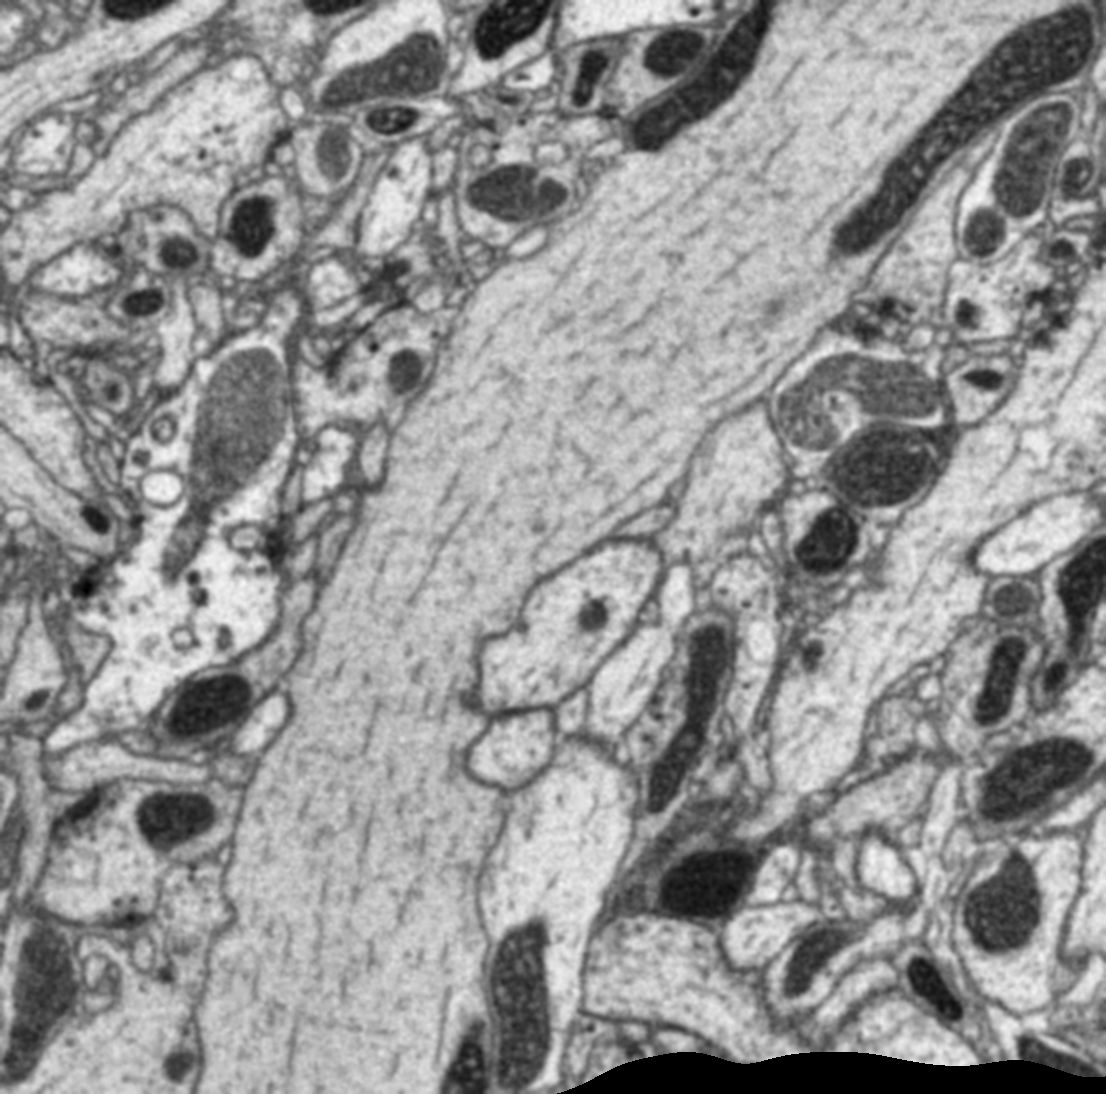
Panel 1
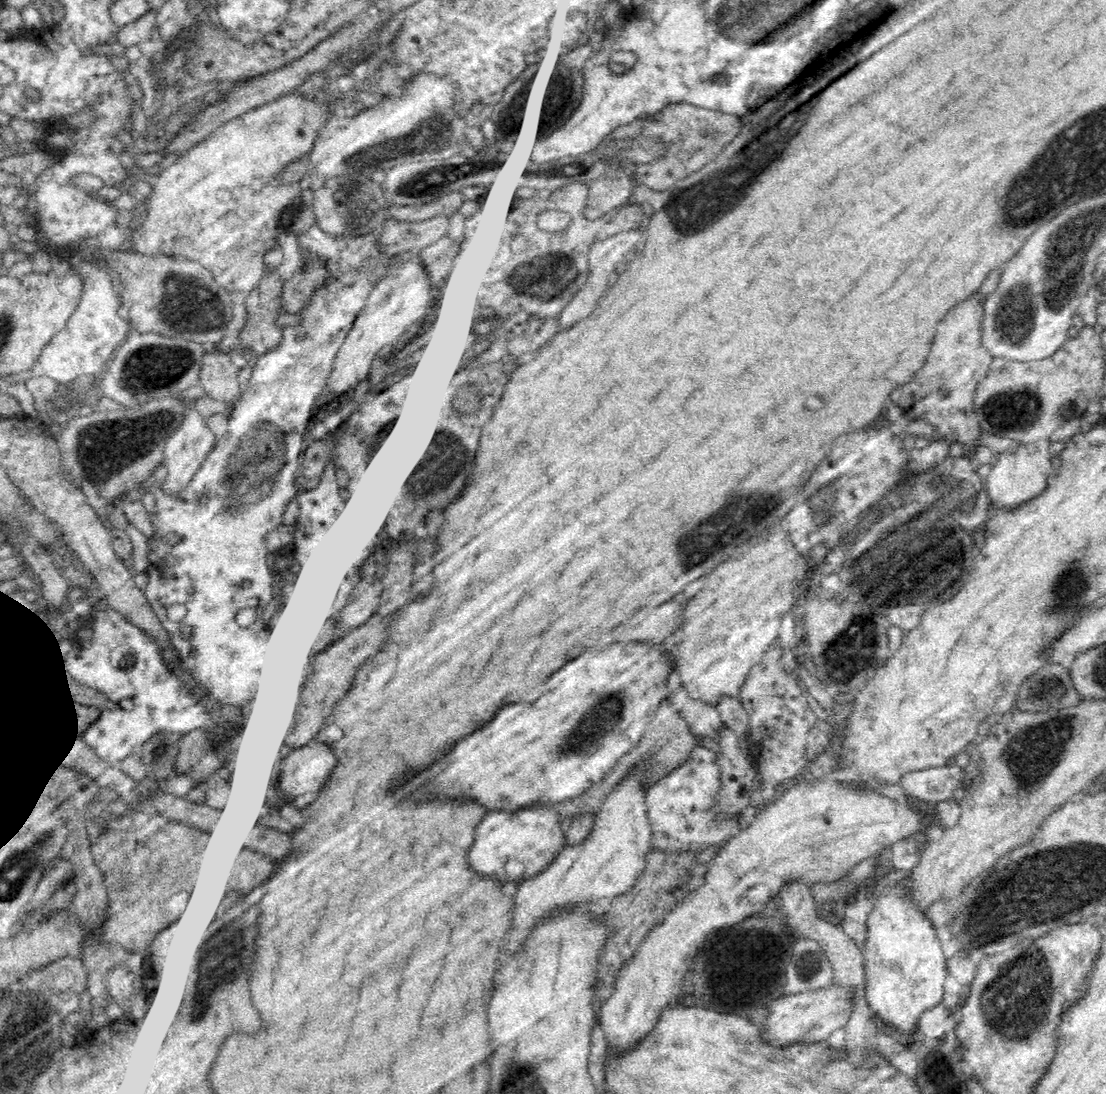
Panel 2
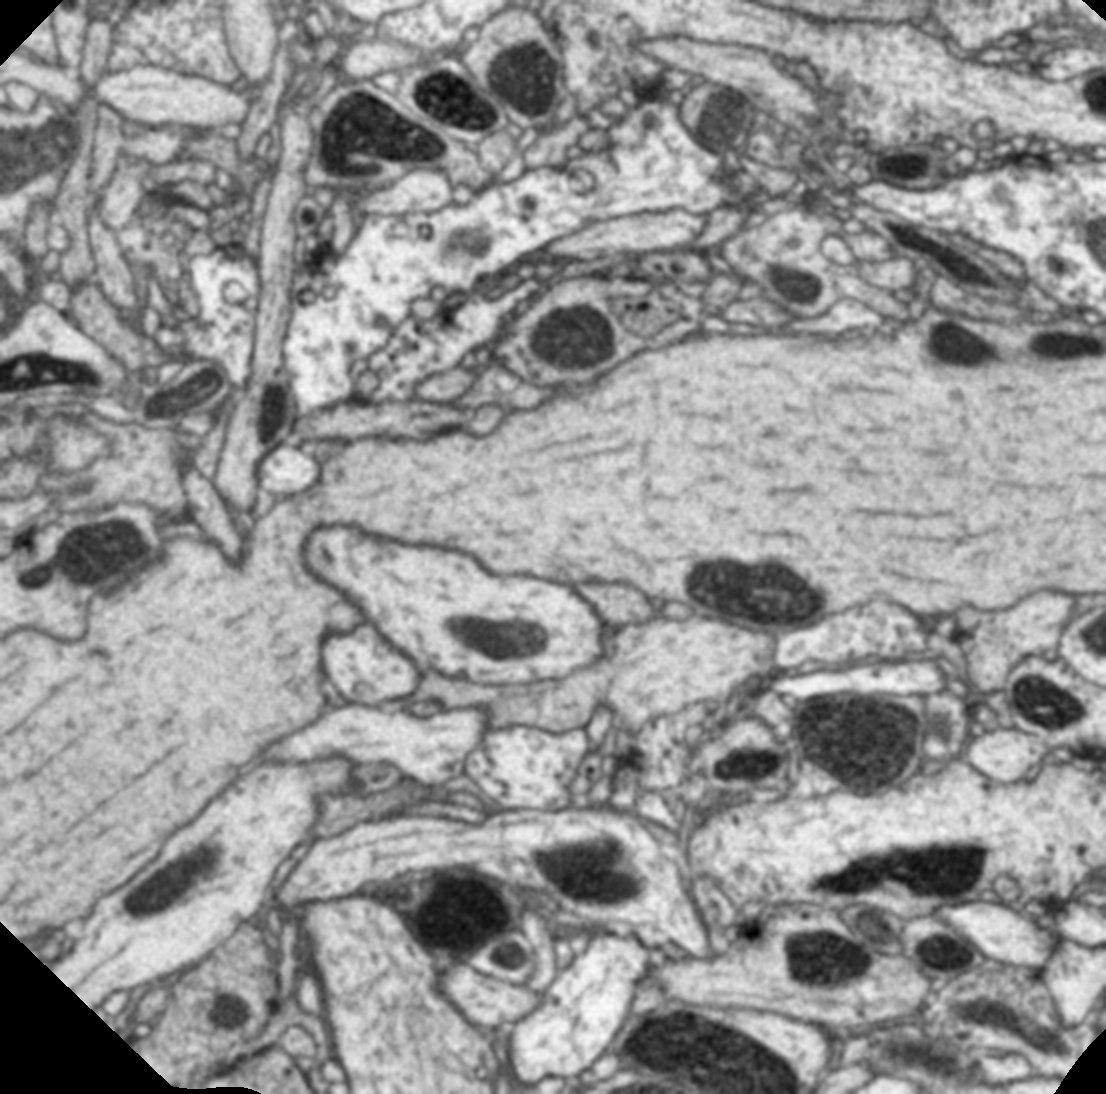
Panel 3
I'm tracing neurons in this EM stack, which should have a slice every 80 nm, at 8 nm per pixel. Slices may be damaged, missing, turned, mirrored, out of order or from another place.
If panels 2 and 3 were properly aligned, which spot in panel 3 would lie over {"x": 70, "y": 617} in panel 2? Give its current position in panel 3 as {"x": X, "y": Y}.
{"x": 224, "y": 227}

